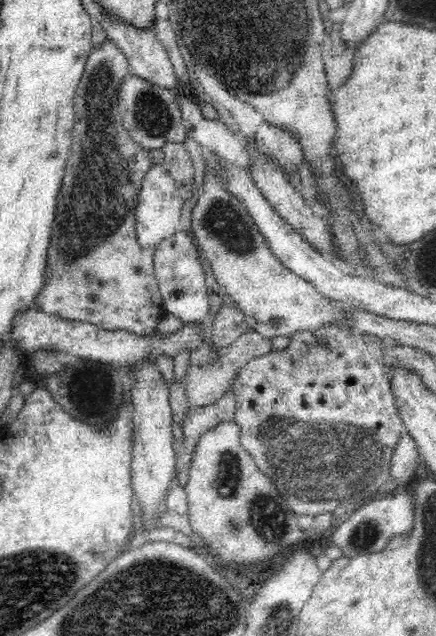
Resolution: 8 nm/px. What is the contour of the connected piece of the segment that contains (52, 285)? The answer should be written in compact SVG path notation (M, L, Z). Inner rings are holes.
M105 39L98 47L93 46L75 93L73 142L55 210L54 230L47 248L45 282L43 290L35 298L35 306L47 314L88 322L105 330L148 335L156 332L157 324L166 312L154 275L156 247L143 248L139 245L135 229L136 200L143 178L153 163L151 154L128 135L122 123L118 96L121 82L127 75L127 56L111 39Z

